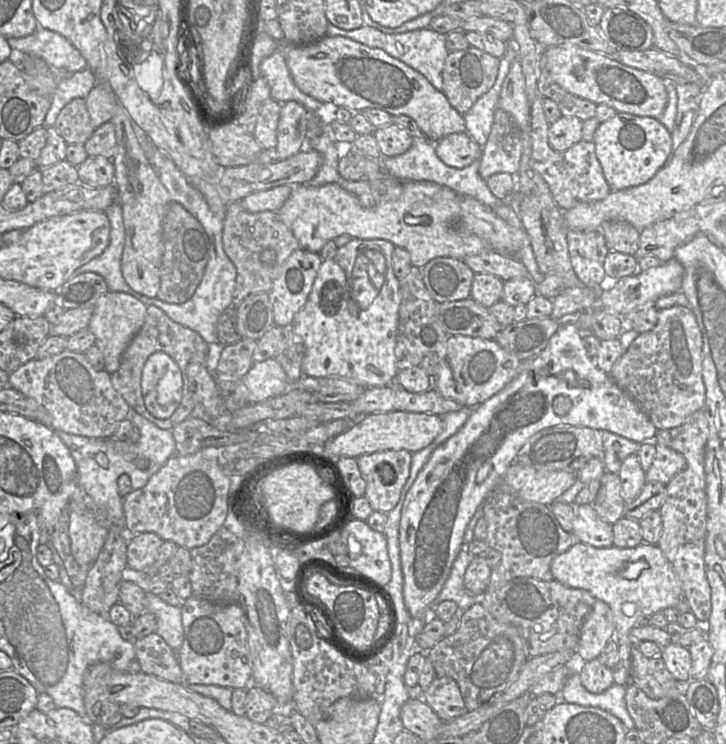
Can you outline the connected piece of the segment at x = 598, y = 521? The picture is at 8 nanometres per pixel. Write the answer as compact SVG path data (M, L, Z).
M592 504L575 506L572 534L578 541L596 548L613 546L612 525L598 516Z

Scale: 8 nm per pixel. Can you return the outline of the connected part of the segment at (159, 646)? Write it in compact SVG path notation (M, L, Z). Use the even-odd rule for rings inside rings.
M157 633L137 639L134 643L141 672L176 683L184 683L177 653Z

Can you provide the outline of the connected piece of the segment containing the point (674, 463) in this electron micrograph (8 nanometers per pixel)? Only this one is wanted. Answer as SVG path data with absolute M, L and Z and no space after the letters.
M657 443L653 462L646 471L646 479L647 481L657 481L666 485L686 466L687 461L681 453Z

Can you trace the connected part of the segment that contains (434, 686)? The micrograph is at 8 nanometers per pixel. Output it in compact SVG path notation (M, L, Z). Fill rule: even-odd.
M449 676L435 677L423 691L422 699L443 722L468 712L459 685Z

